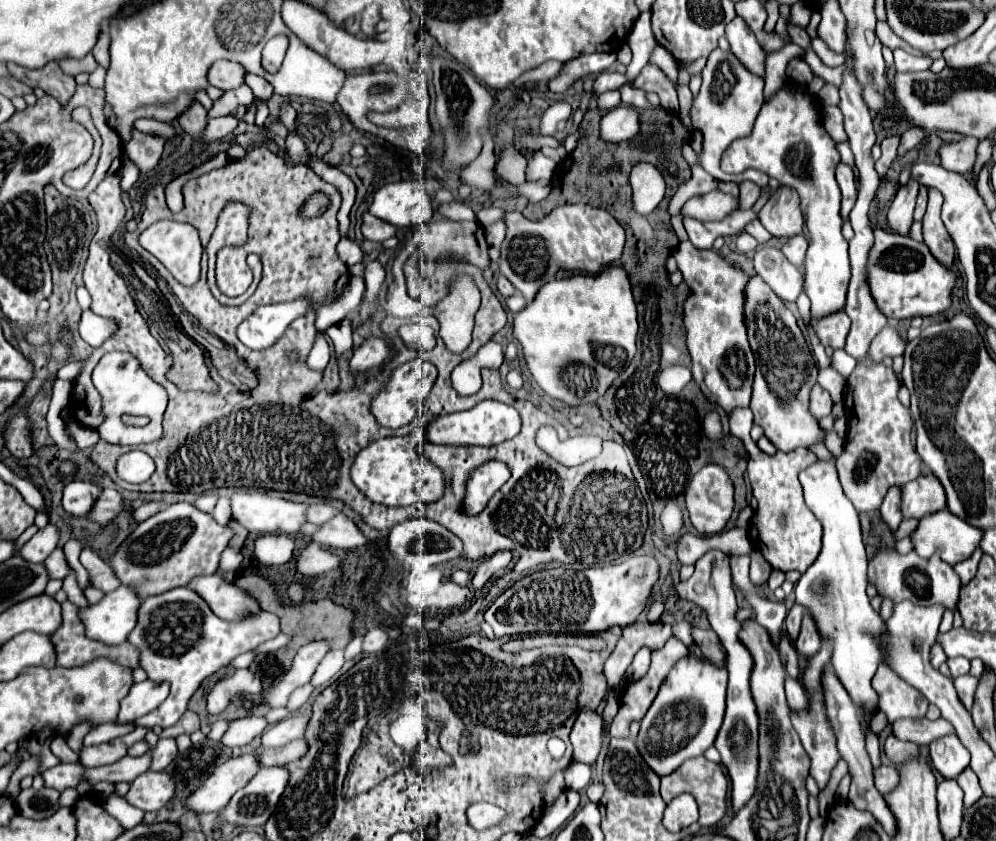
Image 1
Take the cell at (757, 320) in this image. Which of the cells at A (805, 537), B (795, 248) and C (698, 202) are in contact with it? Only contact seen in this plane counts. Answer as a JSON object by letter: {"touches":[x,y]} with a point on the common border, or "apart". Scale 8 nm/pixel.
{"A":{"touches":[792,450]},"B":"apart","C":"apart"}

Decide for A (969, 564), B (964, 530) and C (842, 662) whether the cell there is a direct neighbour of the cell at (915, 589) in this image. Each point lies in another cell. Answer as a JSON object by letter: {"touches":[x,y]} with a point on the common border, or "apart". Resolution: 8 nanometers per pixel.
{"A":{"touches":[957,574]},"B":{"touches":[931,557]},"C":{"touches":[867,571]}}

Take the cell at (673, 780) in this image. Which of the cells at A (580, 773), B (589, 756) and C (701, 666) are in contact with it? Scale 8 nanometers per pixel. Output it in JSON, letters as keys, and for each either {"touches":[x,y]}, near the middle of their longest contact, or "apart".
{"A":"apart","B":"apart","C":{"touches":[680,764]}}

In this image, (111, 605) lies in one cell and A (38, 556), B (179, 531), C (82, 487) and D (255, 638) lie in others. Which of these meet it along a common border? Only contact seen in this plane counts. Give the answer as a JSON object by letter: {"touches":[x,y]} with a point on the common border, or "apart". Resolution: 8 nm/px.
{"A":"apart","B":{"touches":[133,589]},"C":"apart","D":{"touches":[136,619]}}

